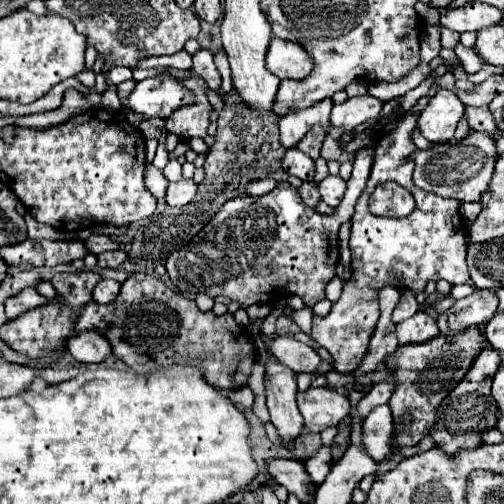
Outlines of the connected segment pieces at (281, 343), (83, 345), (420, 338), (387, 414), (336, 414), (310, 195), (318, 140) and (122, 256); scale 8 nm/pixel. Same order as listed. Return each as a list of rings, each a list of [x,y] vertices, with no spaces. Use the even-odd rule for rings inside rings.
[[[278,336],[272,346],[270,352],[288,368],[292,368],[294,372],[306,372],[306,374],[316,374],[322,358],[318,356],[318,352],[308,346],[302,344],[294,338],[286,338],[286,336]]]
[[[84,330],[66,338],[66,348],[80,362],[102,362],[108,354],[112,354],[108,340],[96,330]]]
[[[420,310],[414,316],[396,324],[396,336],[398,336],[400,344],[426,342],[438,334],[440,334],[440,330],[438,330],[436,320],[430,314],[420,312]]]
[[[388,404],[374,408],[362,424],[362,444],[368,454],[380,462],[394,450],[394,422]]]
[[[308,388],[306,392],[298,392],[298,408],[304,416],[306,428],[310,432],[322,432],[328,426],[338,426],[340,420],[344,416],[350,414],[352,404],[344,394],[338,394],[336,390],[328,390],[328,388]]]
[[[304,182],[300,188],[298,188],[300,196],[302,196],[302,202],[306,202],[310,208],[314,208],[318,202],[320,202],[320,192],[318,188],[312,184],[312,182]]]
[[[312,126],[312,130],[308,130],[308,134],[298,142],[296,148],[316,160],[320,156],[320,148],[322,148],[324,136],[326,136],[326,130],[322,126]]]
[[[124,250],[104,252],[104,254],[98,254],[96,266],[100,266],[100,268],[116,268],[116,266],[120,266],[124,260],[126,260],[126,252],[124,252]]]

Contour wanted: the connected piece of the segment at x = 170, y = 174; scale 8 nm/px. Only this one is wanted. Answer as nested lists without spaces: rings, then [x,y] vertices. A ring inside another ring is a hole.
[[[170,158],[166,168],[164,168],[164,176],[174,182],[174,180],[182,180],[182,164],[176,158]]]

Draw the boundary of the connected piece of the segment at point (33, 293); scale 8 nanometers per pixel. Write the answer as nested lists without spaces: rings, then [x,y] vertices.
[[[24,288],[20,294],[6,300],[6,318],[10,318],[10,320],[18,318],[20,314],[30,312],[32,308],[42,308],[42,306],[46,306],[50,302],[52,300],[38,294],[36,288]]]

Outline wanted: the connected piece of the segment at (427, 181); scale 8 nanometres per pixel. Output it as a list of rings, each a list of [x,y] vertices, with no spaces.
[[[472,132],[470,136],[466,136],[462,142],[458,144],[440,144],[432,150],[416,150],[416,154],[412,154],[416,168],[414,168],[414,184],[426,192],[434,192],[438,196],[444,198],[456,198],[460,202],[480,202],[482,194],[488,190],[490,180],[492,180],[492,172],[494,172],[494,162],[496,162],[496,142],[492,136],[488,136],[486,132]]]

